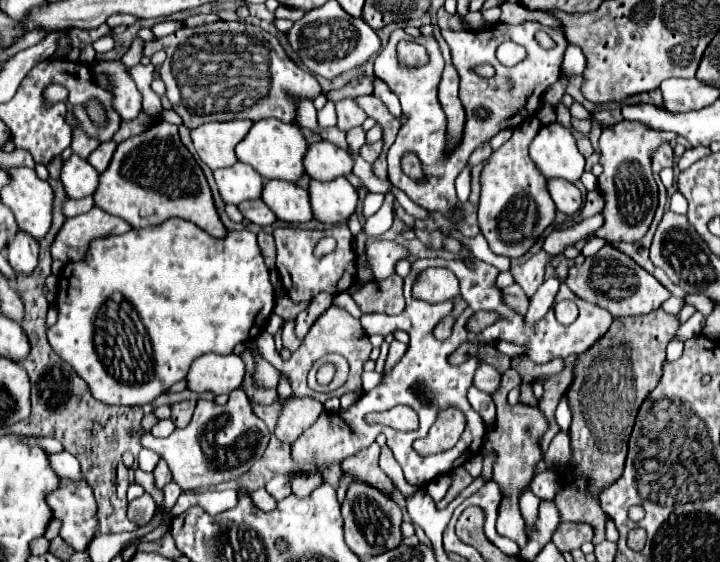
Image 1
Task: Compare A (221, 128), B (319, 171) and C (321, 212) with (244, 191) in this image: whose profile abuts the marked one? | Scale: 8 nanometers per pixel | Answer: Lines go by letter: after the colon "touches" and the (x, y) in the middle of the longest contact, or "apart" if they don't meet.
A: touches (225, 167)
B: apart
C: apart

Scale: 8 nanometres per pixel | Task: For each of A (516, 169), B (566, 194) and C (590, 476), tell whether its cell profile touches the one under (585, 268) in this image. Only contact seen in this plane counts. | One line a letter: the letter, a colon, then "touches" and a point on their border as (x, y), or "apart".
A: apart
B: apart
C: touches (637, 315)

